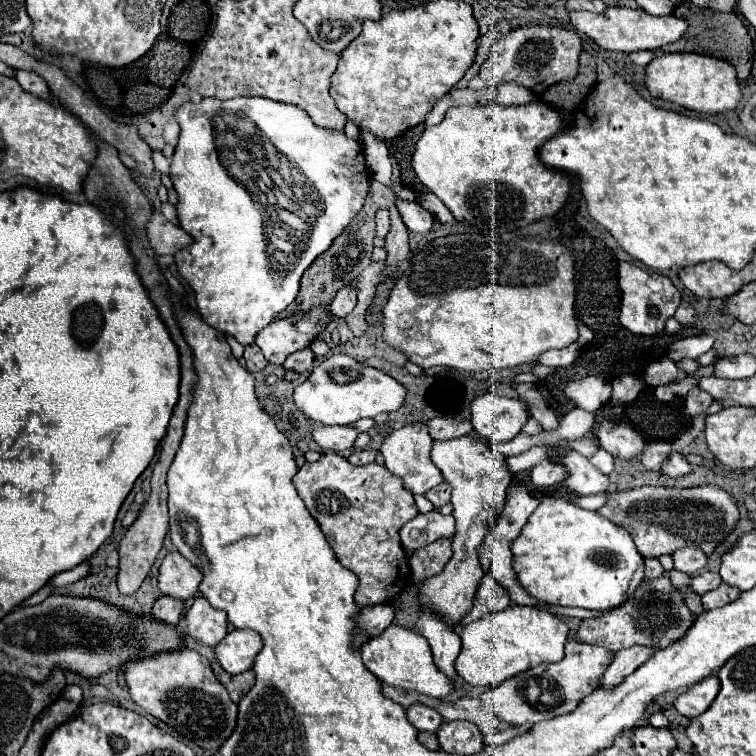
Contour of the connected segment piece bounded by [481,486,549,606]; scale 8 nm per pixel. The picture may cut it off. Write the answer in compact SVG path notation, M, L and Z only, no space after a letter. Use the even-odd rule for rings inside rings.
M511 486L509 488L509 500L505 504L505 510L500 514L497 525L487 536L485 537L485 544L481 546L481 566L485 573L491 574L507 592L509 592L509 598L511 602L515 604L521 604L521 606L549 606L541 600L533 600L531 594L527 594L527 590L519 584L519 578L513 570L513 552L511 552L511 542L521 534L527 518L531 516L531 512L537 508L537 500L529 496L529 492L523 488L523 486Z

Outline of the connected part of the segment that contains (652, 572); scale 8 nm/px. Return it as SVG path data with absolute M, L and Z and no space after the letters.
M657 558L645 560L645 578L647 578L647 580L655 580L655 578L659 578L659 576L663 576L663 574L665 574L665 570L663 570L663 566L659 564Z

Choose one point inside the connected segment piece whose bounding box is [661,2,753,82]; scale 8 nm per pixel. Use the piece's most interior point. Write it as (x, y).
(728, 38)

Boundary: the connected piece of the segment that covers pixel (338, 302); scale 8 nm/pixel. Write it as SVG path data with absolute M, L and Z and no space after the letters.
M343 288L341 294L337 294L335 300L331 302L329 310L331 310L335 316L345 318L345 316L349 316L349 314L353 312L355 304L357 304L357 292L355 292L353 288Z

